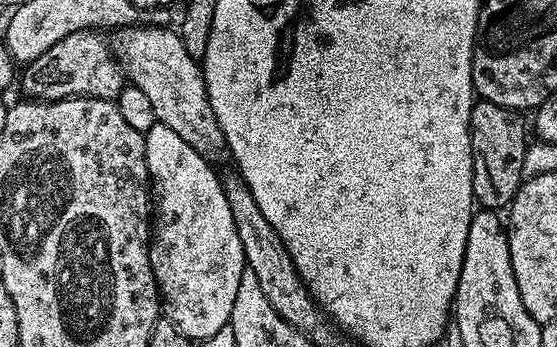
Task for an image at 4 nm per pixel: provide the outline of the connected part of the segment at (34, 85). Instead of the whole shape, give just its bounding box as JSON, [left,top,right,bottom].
[21,29,125,102]

